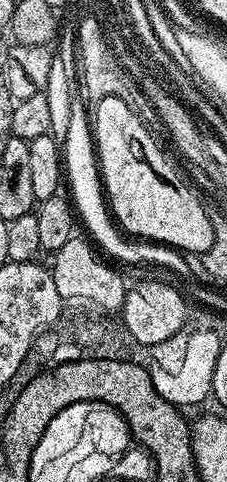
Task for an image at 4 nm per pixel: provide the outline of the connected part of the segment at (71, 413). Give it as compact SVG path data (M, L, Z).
M79 401L78 404L68 405L50 420L46 430L42 434L42 439L38 442L38 447L34 450L31 463L52 462L54 458L62 458L62 454L74 454L80 456L88 452L93 452L97 445L102 450L116 450L123 454L127 448L131 447L132 437L129 426L125 418L112 406L100 401Z

